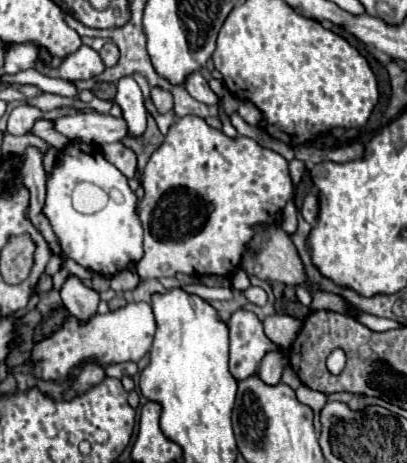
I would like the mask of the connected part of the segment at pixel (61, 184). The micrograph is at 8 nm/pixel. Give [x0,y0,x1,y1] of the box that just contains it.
[42,142,144,278]

